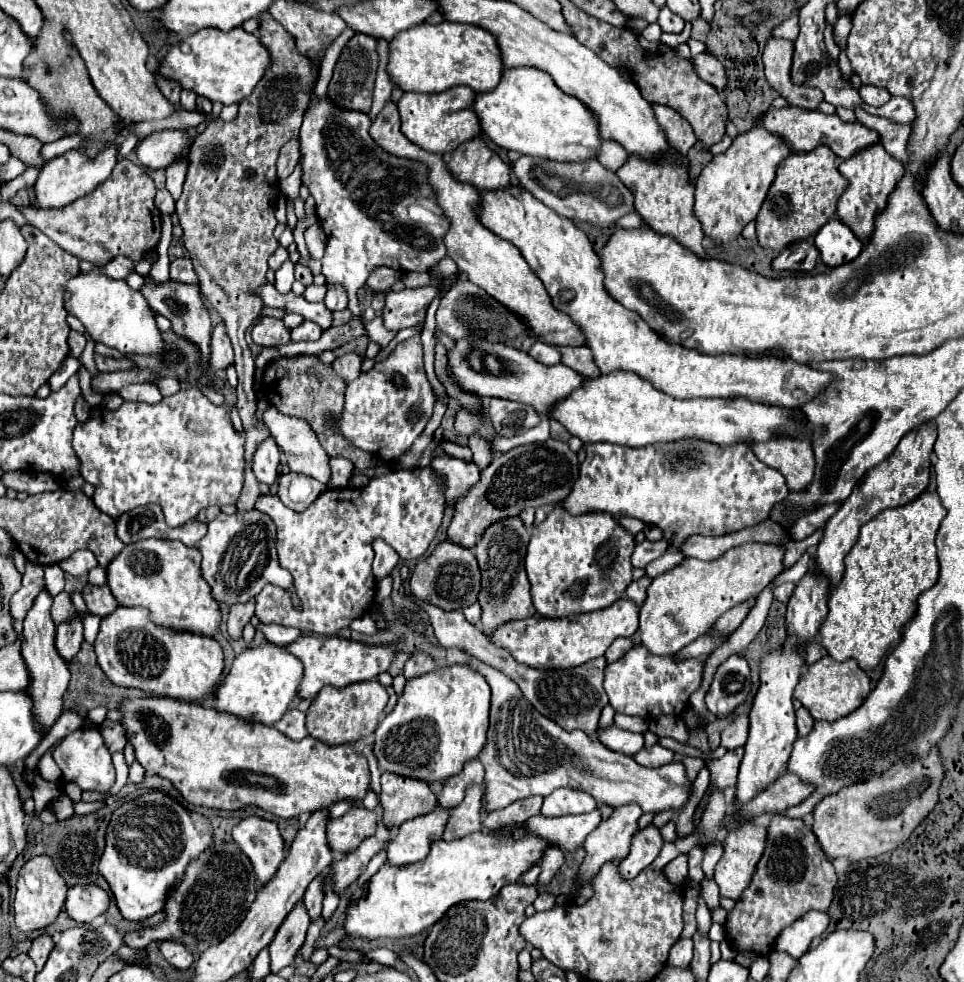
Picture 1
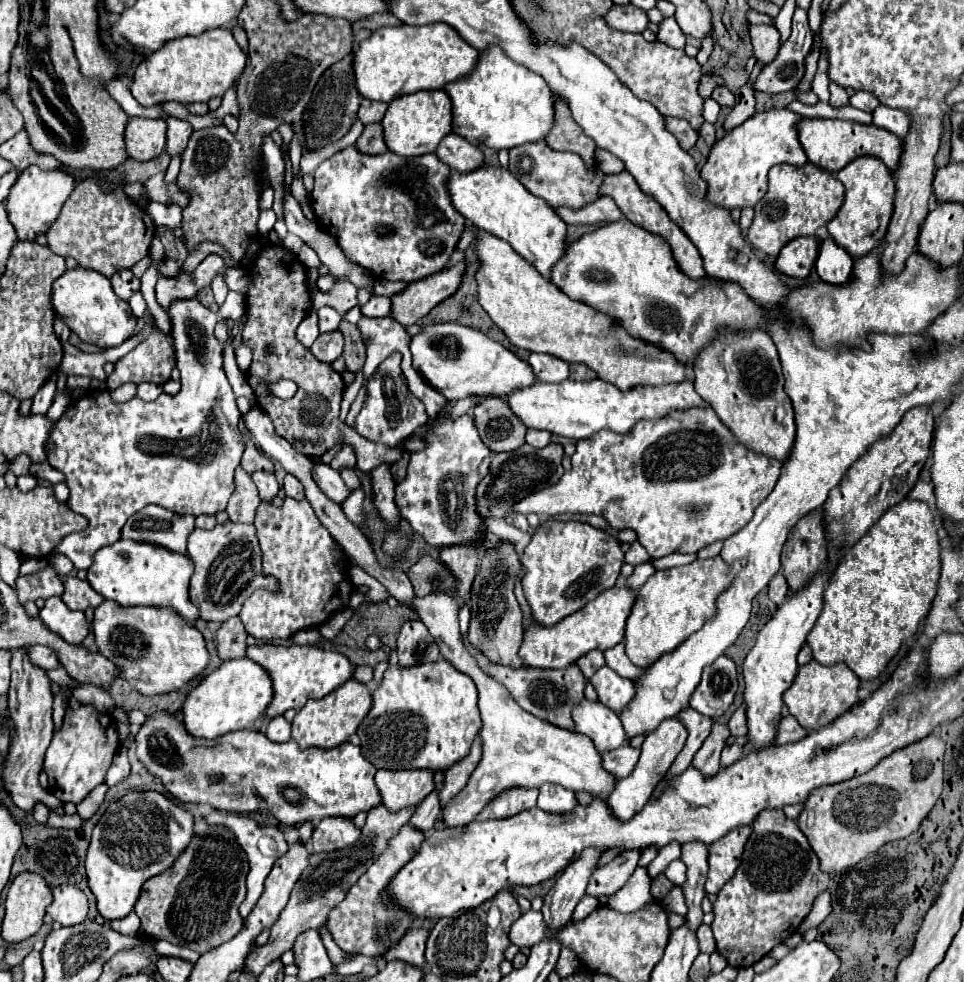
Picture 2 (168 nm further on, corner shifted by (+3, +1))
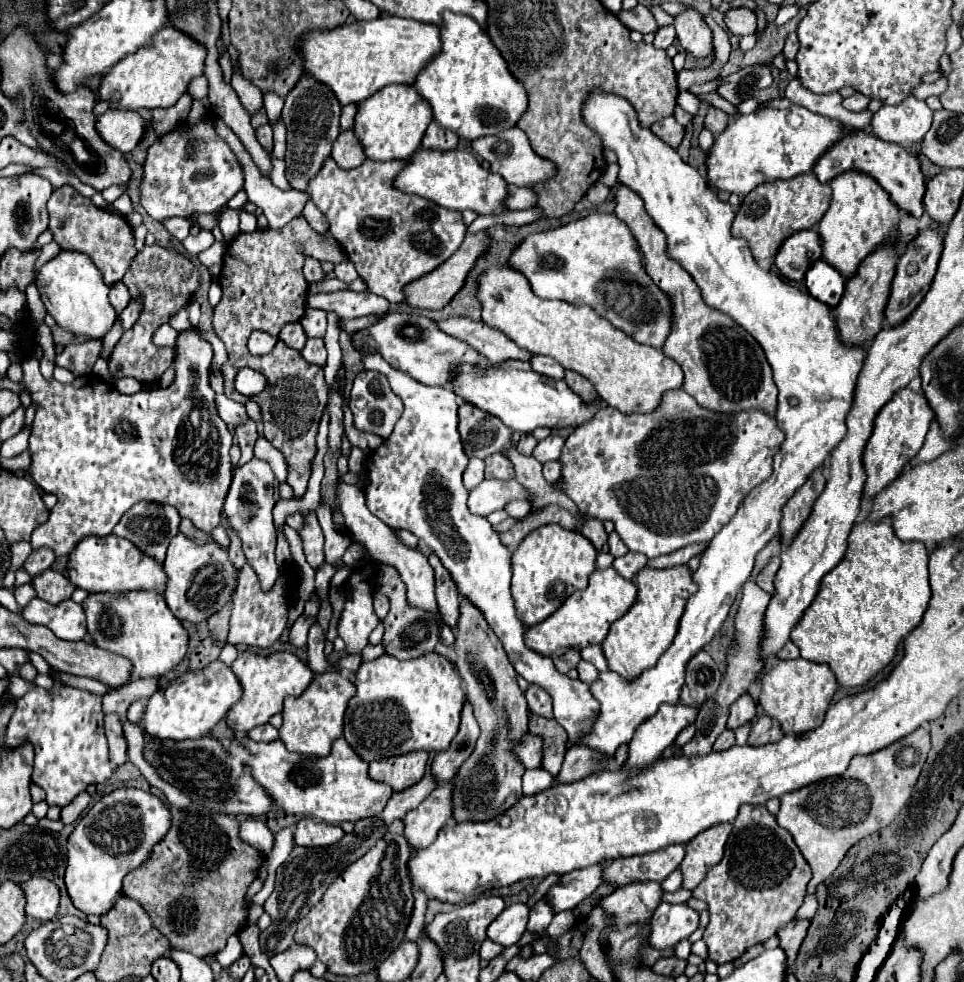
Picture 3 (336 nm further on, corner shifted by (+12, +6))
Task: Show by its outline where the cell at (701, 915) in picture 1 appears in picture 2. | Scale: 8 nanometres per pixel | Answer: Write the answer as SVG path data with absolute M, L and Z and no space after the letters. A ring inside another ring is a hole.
M674 860L668 868L666 868L666 878L670 880L670 882L674 882L674 884L684 884L684 880L686 880L686 866L684 866L684 862L682 860Z

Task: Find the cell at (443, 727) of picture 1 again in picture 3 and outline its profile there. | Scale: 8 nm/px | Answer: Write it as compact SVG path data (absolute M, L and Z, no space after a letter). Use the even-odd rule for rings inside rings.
M435 651L409 661L399 661L391 655L365 661L355 673L355 687L357 695L349 701L343 737L367 763L413 751L445 751L451 745L451 739L455 739L455 731L459 731L459 715L465 703L465 691L453 663Z

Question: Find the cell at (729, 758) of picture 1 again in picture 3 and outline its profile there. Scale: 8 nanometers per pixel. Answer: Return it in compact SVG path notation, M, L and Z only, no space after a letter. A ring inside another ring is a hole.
M725 729L725 731L717 737L717 741L715 741L715 745L713 745L713 751L723 751L723 749L729 749L729 747L733 747L733 745L735 745L735 735L733 735L731 729Z

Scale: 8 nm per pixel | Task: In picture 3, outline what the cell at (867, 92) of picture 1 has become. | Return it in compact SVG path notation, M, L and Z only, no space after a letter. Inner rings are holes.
M853 93L851 97L843 99L843 107L849 109L849 111L863 111L863 109L867 109L867 103L869 101L871 99L865 97L865 95L861 95L861 93Z

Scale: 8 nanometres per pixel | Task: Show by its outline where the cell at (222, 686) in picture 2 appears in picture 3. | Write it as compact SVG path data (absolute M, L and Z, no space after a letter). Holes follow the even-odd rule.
M213 661L203 671L187 671L179 679L171 681L167 687L157 691L139 721L145 733L161 739L199 739L205 737L221 719L225 719L227 711L239 703L243 695L243 685L237 675L231 673L231 667L223 661Z

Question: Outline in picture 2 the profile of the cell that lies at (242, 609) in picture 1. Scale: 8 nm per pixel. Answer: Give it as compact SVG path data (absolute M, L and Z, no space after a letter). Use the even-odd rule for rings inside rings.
M228 618L216 632L218 656L222 660L234 660L246 656L246 632L240 624L240 618Z

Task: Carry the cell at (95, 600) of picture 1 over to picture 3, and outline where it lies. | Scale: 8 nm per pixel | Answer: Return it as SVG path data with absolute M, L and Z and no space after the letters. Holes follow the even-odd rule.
M47 569L43 575L35 577L33 587L37 591L37 597L51 605L71 599L73 591L77 589L75 585L71 585L71 581L65 575L61 575L59 571L53 571L53 569Z

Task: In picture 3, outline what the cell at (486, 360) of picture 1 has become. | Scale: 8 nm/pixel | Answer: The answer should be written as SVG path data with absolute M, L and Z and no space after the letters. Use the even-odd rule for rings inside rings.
M407 311L385 313L377 325L361 329L355 335L353 343L355 347L363 347L365 351L381 353L395 369L411 375L423 385L439 385L439 387L449 385L451 387L455 379L455 367L463 363L479 365L483 361L483 355L479 355L479 351L475 351L473 347L467 347L467 343L463 343L461 339L455 339L453 335L439 331L433 319L413 315Z

